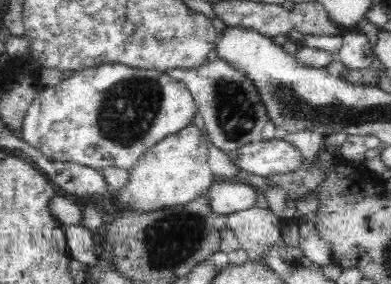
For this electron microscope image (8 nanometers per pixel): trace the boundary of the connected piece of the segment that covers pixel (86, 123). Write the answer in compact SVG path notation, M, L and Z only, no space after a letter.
M104 64L73 73L56 86L42 87L37 92L24 118L20 138L43 155L60 162L77 162L96 170L114 167L130 172L136 162L164 138L192 124L196 104L186 83L153 69L129 68L124 64Z

